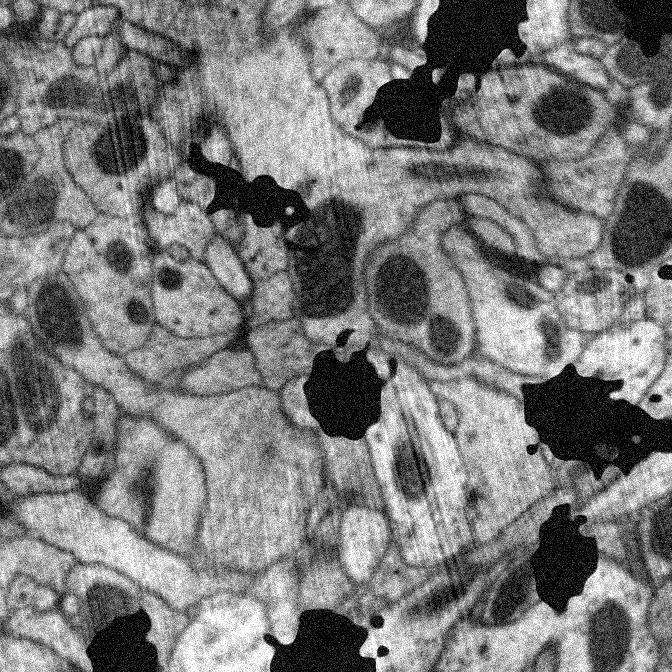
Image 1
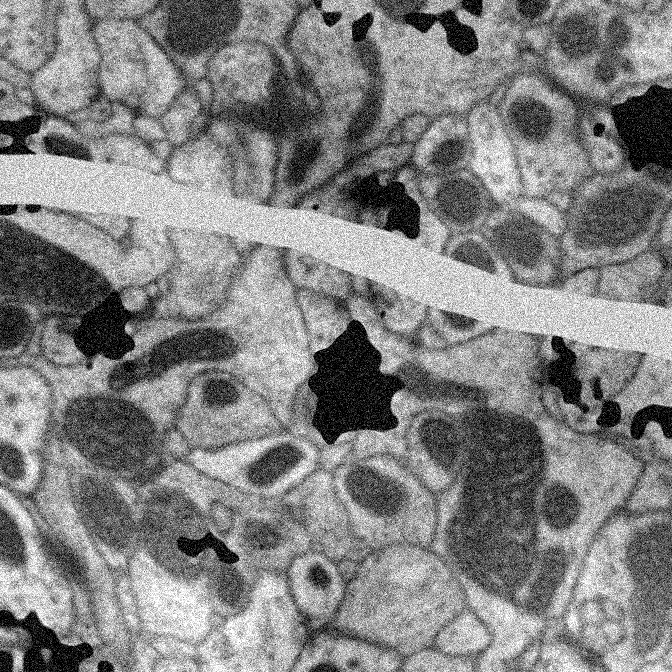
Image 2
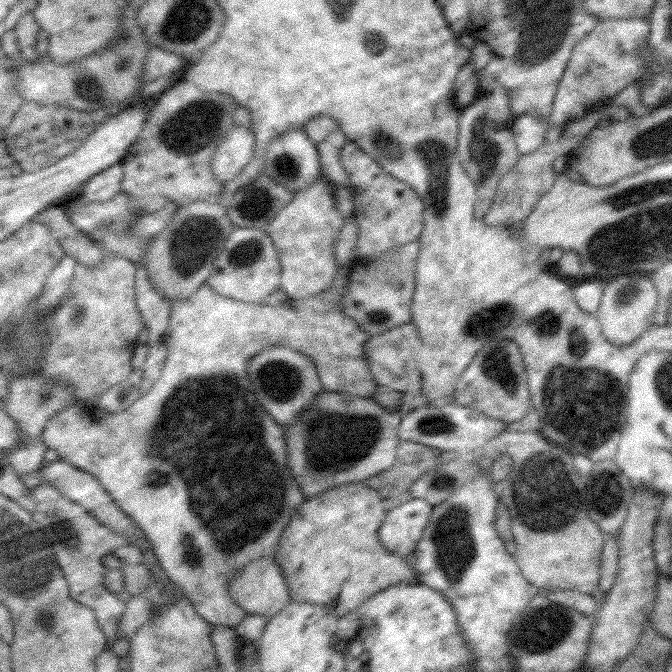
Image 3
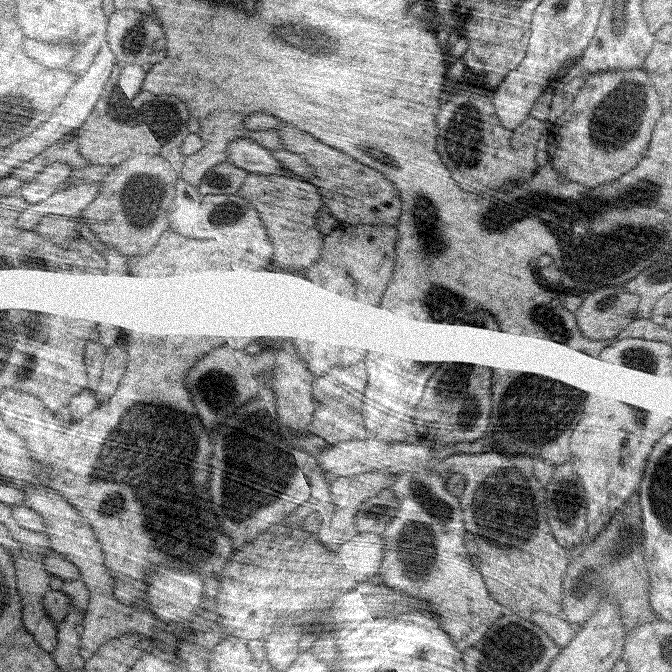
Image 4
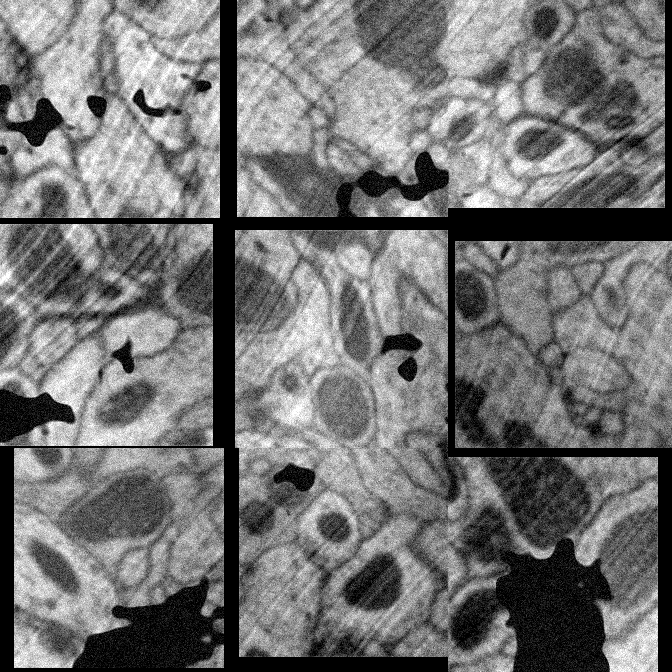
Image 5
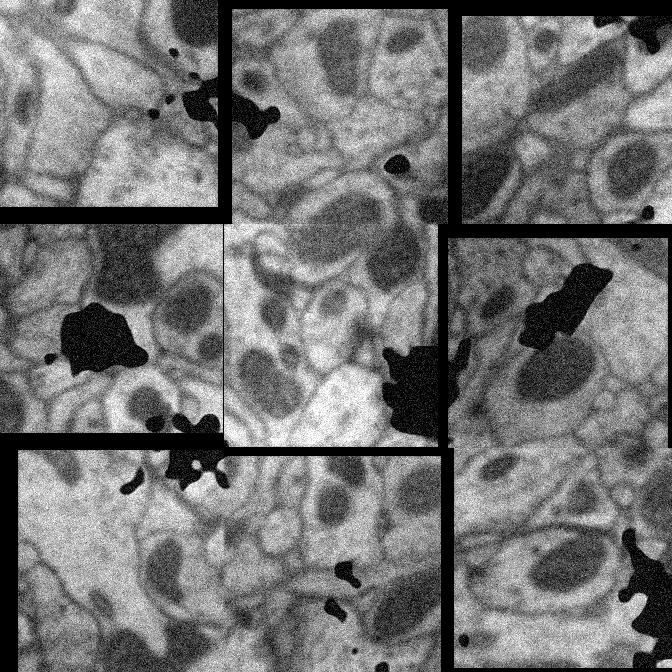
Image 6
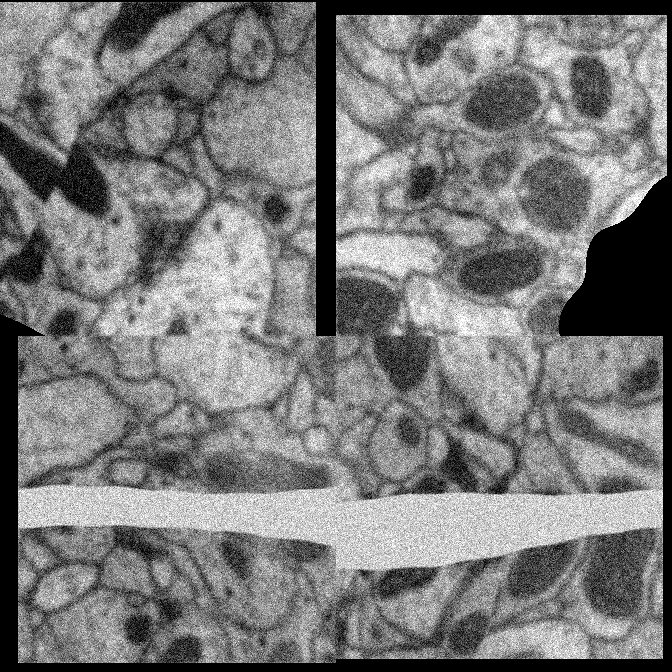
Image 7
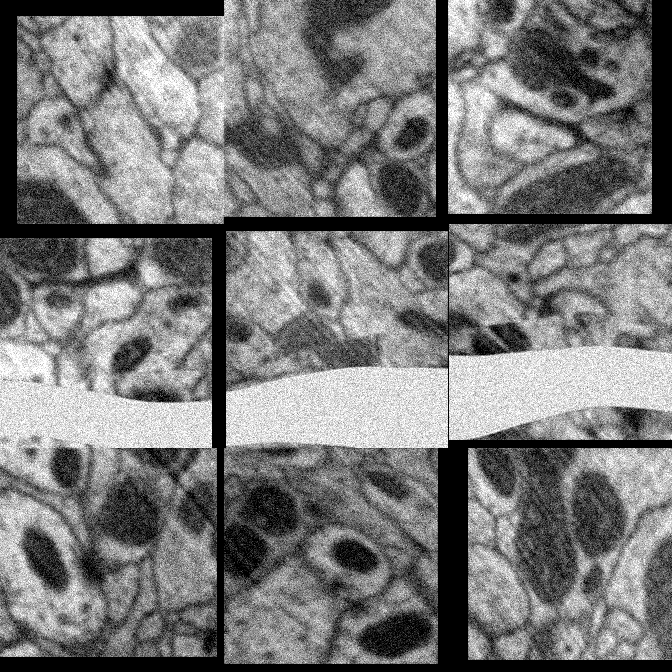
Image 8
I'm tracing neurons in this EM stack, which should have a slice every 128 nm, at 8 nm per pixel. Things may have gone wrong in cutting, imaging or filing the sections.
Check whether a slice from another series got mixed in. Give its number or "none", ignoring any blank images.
none

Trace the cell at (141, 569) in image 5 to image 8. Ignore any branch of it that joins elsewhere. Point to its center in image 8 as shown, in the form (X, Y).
(121, 589)

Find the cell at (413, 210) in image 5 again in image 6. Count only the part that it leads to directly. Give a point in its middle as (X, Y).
(5, 243)

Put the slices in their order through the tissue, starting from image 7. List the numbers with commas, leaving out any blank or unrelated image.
7, 1, 6, 4, 3, 2, 8, 5

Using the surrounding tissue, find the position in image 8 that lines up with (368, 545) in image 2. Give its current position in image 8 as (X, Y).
(413, 540)

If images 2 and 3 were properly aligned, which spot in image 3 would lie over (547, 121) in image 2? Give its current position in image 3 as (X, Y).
(168, 135)

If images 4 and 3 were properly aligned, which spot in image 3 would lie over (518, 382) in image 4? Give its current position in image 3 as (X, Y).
(556, 367)

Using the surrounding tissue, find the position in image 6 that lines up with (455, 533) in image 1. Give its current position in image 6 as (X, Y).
(359, 545)

